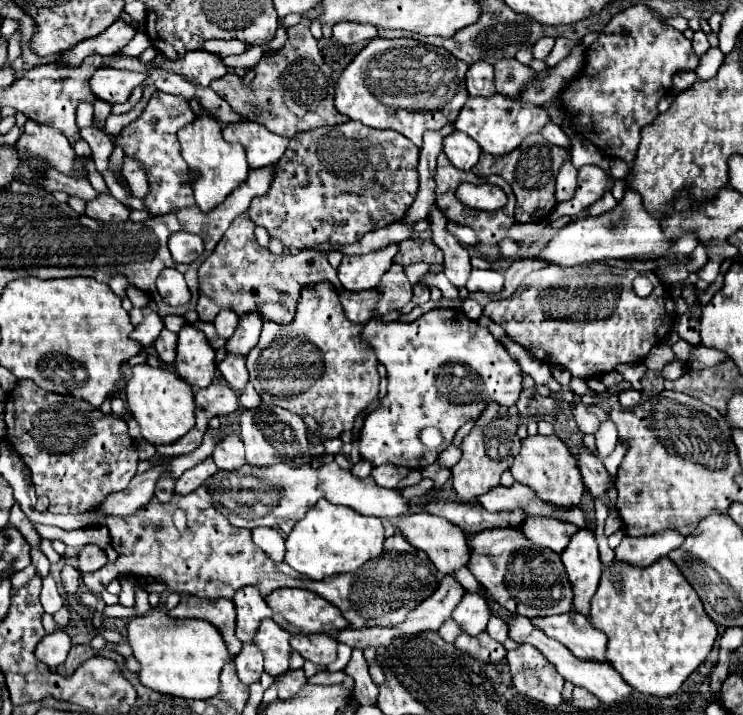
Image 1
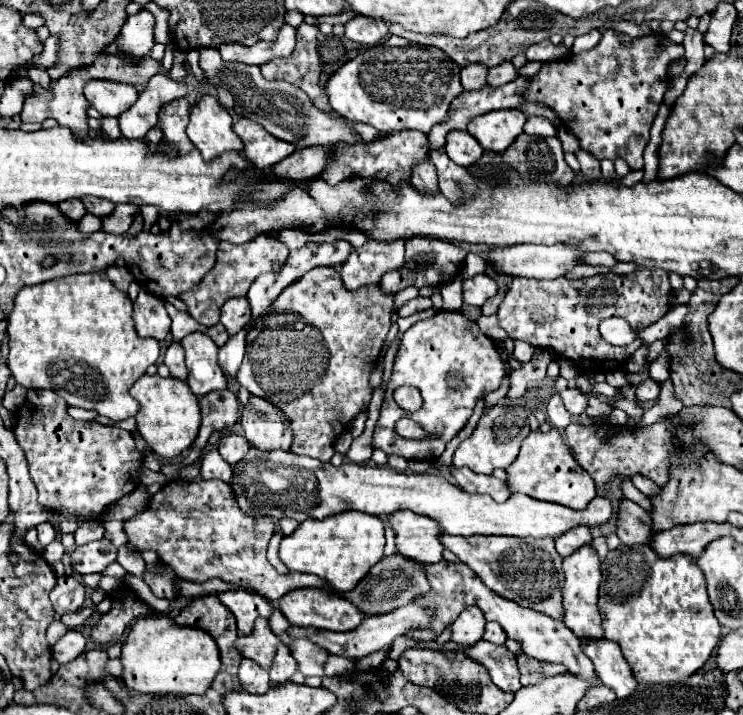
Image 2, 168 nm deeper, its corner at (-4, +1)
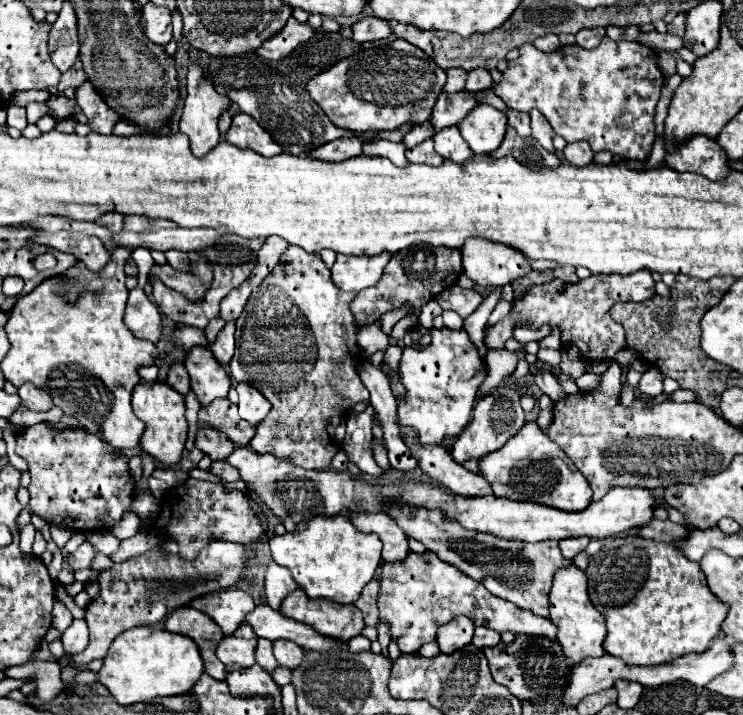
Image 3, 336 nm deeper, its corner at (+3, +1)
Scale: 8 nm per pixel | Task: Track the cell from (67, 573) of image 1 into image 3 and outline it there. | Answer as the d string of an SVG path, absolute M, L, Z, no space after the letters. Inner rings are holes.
M55 602L53 606L53 628L57 628L59 632L65 632L69 628L69 624L73 622L73 616L71 612L65 608L63 602Z

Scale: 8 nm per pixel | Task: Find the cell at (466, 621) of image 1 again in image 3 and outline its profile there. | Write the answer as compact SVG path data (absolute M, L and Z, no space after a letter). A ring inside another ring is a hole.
M457 616L449 624L437 630L439 650L445 654L453 654L459 648L465 648L473 638L473 622L467 616Z

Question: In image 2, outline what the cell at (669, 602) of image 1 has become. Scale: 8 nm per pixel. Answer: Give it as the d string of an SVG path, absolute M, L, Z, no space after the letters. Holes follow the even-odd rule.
M648 544L620 546L602 560L602 584L598 608L602 614L604 636L618 642L632 674L638 682L684 682L696 670L700 670L710 658L720 640L720 624L708 602L704 574L694 564L694 558L676 554L672 558L656 558Z

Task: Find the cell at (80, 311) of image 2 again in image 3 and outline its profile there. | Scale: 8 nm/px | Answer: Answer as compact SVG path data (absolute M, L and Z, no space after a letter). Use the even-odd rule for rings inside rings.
M117 247L102 270L83 270L83 276L79 276L77 268L71 268L59 278L43 280L33 292L21 296L5 324L11 350L1 364L13 386L33 382L37 388L47 390L53 394L55 406L67 416L75 416L81 428L101 434L105 442L119 450L139 444L145 424L131 410L131 392L141 382L137 370L157 358L155 346L149 340L135 338L123 324L127 302L123 266L129 256L125 248ZM85 280L85 292L75 298L75 284Z

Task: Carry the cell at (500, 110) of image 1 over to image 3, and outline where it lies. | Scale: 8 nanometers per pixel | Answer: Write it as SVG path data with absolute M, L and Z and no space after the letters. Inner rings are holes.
M477 104L457 128L475 154L489 154L503 142L507 116L489 104Z

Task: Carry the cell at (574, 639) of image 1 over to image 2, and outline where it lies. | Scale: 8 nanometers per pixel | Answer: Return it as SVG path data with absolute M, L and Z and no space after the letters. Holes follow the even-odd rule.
M606 638L580 640L580 646L584 648L584 654L592 660L600 676L600 682L612 688L618 698L626 698L636 688L632 670L628 668L628 662L624 660L620 646L616 642Z

